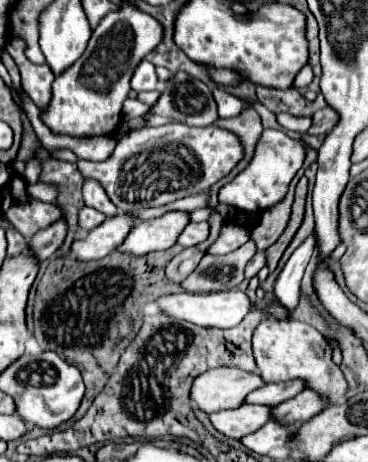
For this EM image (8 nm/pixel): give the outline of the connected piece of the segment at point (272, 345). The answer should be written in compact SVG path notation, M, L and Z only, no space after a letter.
M262 319L254 329L252 351L262 379L266 383L290 381L294 377L306 379L310 389L316 389L320 395L328 397L330 405L336 405L346 395L346 379L340 367L332 361L332 347L326 337L308 323L290 319L290 323L274 323L272 319Z

